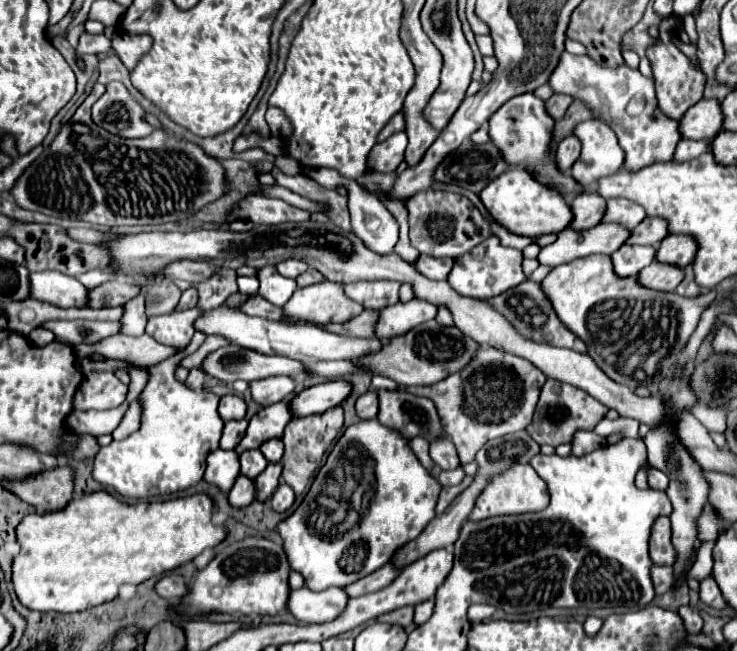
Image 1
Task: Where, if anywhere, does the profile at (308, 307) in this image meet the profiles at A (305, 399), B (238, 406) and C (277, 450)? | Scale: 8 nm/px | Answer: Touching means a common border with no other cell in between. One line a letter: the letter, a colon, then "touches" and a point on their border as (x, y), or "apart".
A: apart
B: apart
C: apart

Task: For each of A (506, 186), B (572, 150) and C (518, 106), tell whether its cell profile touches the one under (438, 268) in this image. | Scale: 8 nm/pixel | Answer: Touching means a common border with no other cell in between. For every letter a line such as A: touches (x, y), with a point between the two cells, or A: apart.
A: apart
B: apart
C: apart

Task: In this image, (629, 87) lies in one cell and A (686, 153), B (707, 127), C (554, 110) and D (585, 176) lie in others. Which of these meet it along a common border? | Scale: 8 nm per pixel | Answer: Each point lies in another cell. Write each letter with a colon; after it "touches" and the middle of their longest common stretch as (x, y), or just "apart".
A: touches (675, 149)
B: touches (680, 130)
C: touches (565, 94)
D: touches (615, 137)

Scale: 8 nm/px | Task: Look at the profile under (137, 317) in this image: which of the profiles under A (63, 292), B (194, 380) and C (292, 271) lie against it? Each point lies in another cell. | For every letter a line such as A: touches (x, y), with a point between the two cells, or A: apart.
A: apart
B: apart
C: apart

